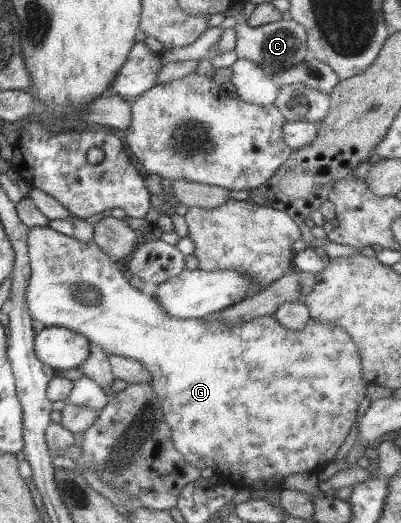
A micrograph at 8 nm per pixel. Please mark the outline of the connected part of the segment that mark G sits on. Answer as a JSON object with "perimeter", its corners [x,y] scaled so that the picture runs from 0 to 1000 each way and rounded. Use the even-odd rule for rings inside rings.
{"perimeter":[[[80,434],[67,438],[65,449],[67,489],[72,495],[75,530],[65,551],[65,587],[72,595],[77,612],[95,614],[110,625],[160,627],[185,631],[185,635],[214,644],[229,660],[254,667],[259,677],[329,685],[374,715],[372,738],[399,765],[409,805],[424,818],[424,834],[434,857],[469,887],[484,895],[526,895],[534,904],[549,908],[566,922],[594,933],[623,933],[628,922],[653,922],[668,914],[703,916],[723,906],[753,906],[753,902],[791,901],[793,895],[810,891],[835,874],[848,849],[878,815],[888,799],[888,782],[903,765],[915,759],[915,742],[903,728],[903,706],[898,706],[898,679],[878,648],[868,644],[848,623],[835,623],[818,616],[796,620],[773,610],[746,635],[726,635],[706,627],[681,604],[633,608],[621,616],[599,616],[586,623],[571,623],[569,616],[541,612],[544,600],[534,598],[516,610],[446,612],[426,608],[401,587],[399,579],[379,564],[357,562],[354,556],[337,554],[324,547],[319,535],[307,528],[299,512],[292,512],[287,495],[257,486],[232,461],[195,463],[162,447],[150,447],[125,434]]]}

